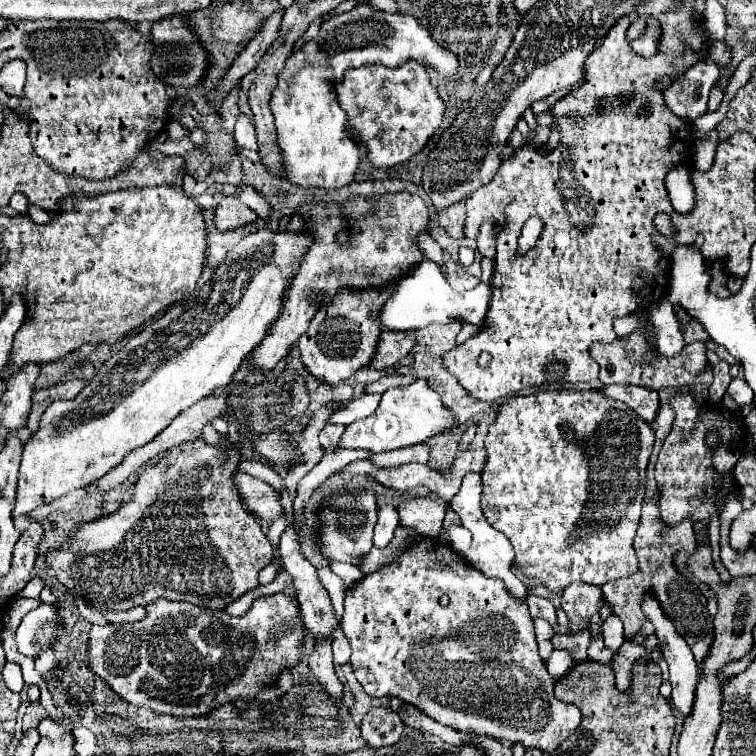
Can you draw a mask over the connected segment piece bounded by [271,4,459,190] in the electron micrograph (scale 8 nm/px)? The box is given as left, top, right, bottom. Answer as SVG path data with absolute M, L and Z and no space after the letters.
M367 4L355 6L351 12L345 12L321 26L321 32L317 38L307 42L295 56L291 56L285 64L285 68L279 74L279 84L273 90L271 98L271 112L275 116L275 126L279 132L279 144L285 158L285 170L283 174L289 178L289 182L299 184L303 188L341 188L347 186L353 180L353 174L359 166L361 150L359 146L347 138L347 114L339 108L333 84L341 82L343 72L353 66L363 64L387 64L389 68L399 68L405 62L415 60L427 66L429 72L439 72L443 76L453 76L459 70L459 58L439 46L429 30L413 16L407 14L387 14L381 10L375 10Z

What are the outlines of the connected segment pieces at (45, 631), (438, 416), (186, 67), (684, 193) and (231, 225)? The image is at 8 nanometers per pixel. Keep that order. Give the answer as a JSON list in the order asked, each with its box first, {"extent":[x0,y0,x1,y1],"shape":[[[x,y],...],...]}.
[{"extent":[15,604,61,658],"shape":[[[41,604],[39,608],[23,616],[15,634],[17,648],[21,654],[37,658],[41,646],[51,644],[59,632],[61,632],[61,618],[57,616],[57,608]]]},{"extent":[341,378,453,452],"shape":[[[419,378],[409,386],[389,388],[387,392],[383,392],[379,408],[371,416],[355,420],[353,424],[347,426],[341,438],[341,446],[369,452],[389,452],[403,446],[427,442],[431,436],[441,434],[449,428],[453,428],[453,416],[441,404],[439,394],[433,388],[429,388],[427,380]]]},{"extent":[151,18,207,86],"shape":[[[169,18],[169,20],[161,20],[155,22],[151,26],[151,40],[155,44],[155,52],[153,52],[153,70],[157,76],[161,76],[165,80],[167,86],[195,86],[201,76],[205,74],[207,68],[207,56],[205,50],[201,48],[199,40],[195,38],[195,34],[189,30],[185,18]]]},{"extent":[667,166,695,212],"shape":[[[679,166],[677,170],[671,170],[667,174],[667,188],[669,188],[669,198],[671,204],[677,212],[689,212],[695,204],[695,196],[693,196],[693,184],[689,180],[689,172],[685,170],[685,166]]]},{"extent":[213,200,259,232],"shape":[[[225,200],[229,204],[219,204],[215,210],[215,218],[213,218],[213,226],[219,232],[227,232],[227,230],[237,230],[243,226],[249,226],[251,222],[255,222],[259,216],[257,212],[253,212],[247,206],[237,204],[235,200]]]}]

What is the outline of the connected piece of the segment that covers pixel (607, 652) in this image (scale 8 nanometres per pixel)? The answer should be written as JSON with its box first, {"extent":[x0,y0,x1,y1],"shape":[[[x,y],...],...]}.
{"extent":[587,634,617,664],"shape":[[[599,634],[599,638],[595,638],[595,640],[591,642],[587,654],[589,654],[591,660],[599,660],[599,662],[603,662],[603,664],[611,664],[611,662],[615,660],[615,656],[617,656],[617,650],[607,648],[605,642],[603,642],[602,635]]]}

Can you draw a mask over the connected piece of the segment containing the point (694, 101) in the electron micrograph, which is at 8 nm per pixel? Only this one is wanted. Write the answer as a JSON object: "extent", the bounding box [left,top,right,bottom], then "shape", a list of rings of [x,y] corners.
{"extent":[664,58,719,120],"shape":[[[705,58],[701,64],[695,64],[681,78],[677,78],[669,90],[664,92],[667,106],[673,114],[695,120],[707,112],[709,90],[719,78],[719,68],[713,60]]]}

